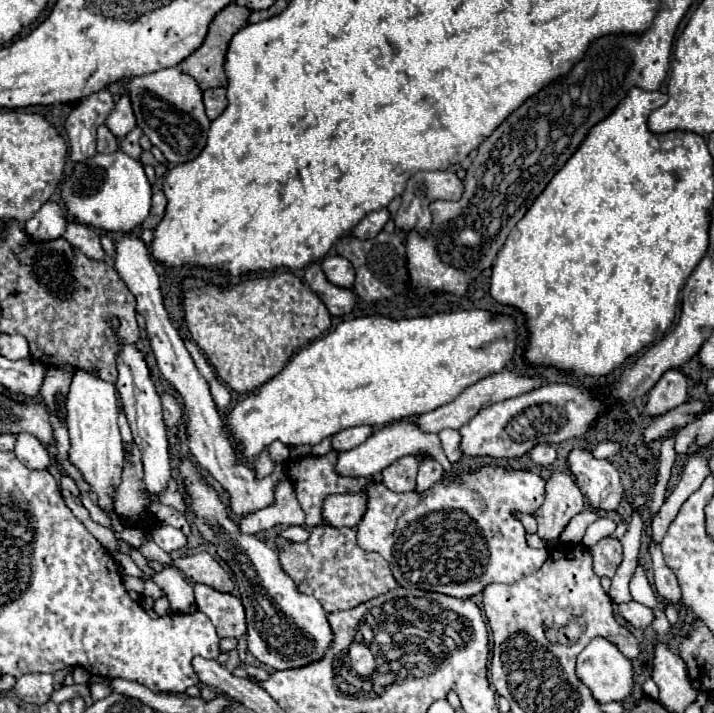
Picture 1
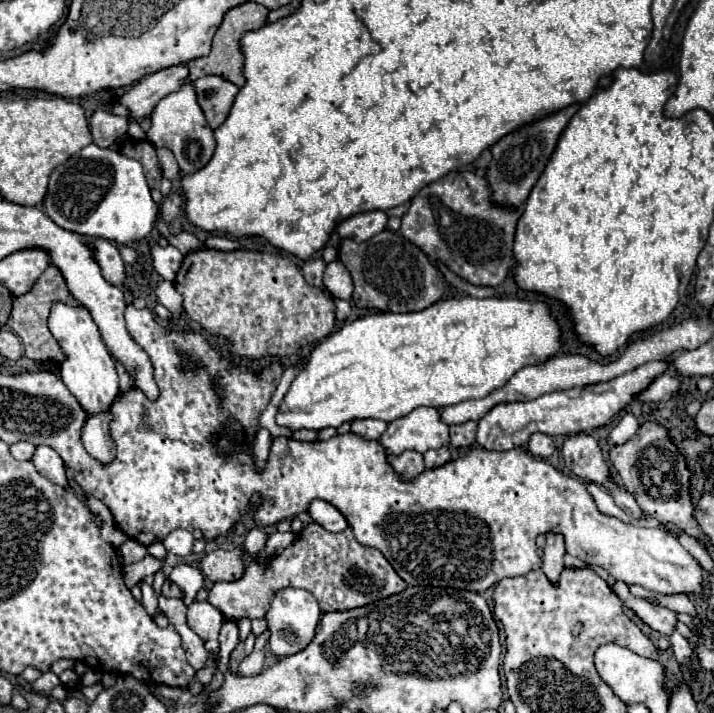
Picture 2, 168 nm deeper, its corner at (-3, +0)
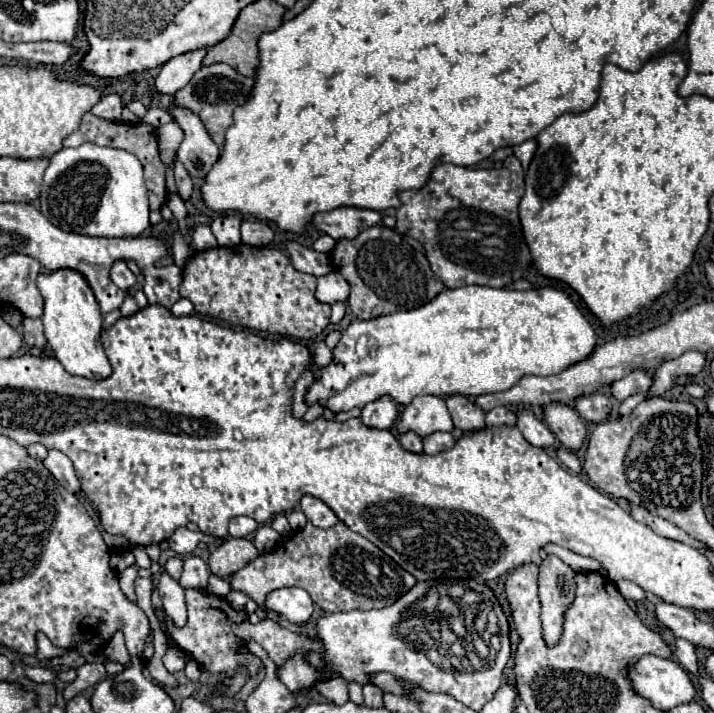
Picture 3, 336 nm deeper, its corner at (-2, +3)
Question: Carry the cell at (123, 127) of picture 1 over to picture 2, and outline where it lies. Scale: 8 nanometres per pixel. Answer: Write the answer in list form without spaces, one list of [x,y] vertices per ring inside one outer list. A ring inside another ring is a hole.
[[[187,64],[171,66],[139,80],[129,92],[121,96],[119,102],[131,110],[131,118],[143,118],[149,116],[149,112],[161,98],[177,92],[185,84],[191,84]]]

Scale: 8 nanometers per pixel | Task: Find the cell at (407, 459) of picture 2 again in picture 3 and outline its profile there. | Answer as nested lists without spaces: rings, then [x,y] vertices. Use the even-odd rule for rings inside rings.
[[[404,433],[398,437],[400,439],[400,445],[410,451],[410,453],[422,453],[422,439],[416,435],[416,433]]]

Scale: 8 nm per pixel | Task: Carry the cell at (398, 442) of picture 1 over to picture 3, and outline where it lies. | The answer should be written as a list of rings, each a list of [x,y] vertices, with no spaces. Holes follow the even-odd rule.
[[[424,395],[416,397],[408,407],[402,409],[396,423],[398,433],[414,431],[422,439],[436,431],[452,431],[452,419],[442,397]]]

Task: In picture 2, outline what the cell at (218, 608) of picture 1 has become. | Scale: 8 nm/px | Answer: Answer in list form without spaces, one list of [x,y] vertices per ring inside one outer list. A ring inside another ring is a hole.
[[[309,524],[301,530],[293,544],[289,544],[279,556],[271,560],[273,564],[259,564],[251,560],[245,574],[233,582],[217,582],[209,592],[209,602],[223,612],[225,618],[263,618],[269,610],[273,594],[291,586],[311,592],[321,612],[335,610],[353,610],[367,606],[379,600],[385,600],[393,594],[399,594],[407,588],[403,578],[393,570],[387,558],[371,546],[363,546],[355,540],[351,528],[333,534],[323,530],[319,524]]]

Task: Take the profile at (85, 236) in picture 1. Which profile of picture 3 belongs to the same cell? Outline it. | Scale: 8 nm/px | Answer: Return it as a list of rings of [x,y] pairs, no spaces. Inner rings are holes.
[[[114,261],[112,269],[110,269],[110,279],[112,279],[120,289],[124,289],[124,291],[128,291],[128,289],[136,283],[134,273],[126,267],[124,261]]]

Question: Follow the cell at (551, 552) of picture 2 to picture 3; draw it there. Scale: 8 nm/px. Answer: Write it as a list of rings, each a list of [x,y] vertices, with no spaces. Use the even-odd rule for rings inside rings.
[[[548,555],[540,565],[538,595],[542,603],[540,619],[546,645],[556,645],[560,639],[564,621],[562,615],[574,599],[574,575],[576,571],[572,571],[556,555]]]

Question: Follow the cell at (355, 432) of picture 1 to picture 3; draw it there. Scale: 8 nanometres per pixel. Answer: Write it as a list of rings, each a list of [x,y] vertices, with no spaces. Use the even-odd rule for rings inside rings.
[[[382,397],[374,403],[368,403],[362,409],[362,423],[372,429],[392,429],[400,413],[398,403],[394,403],[390,397]]]

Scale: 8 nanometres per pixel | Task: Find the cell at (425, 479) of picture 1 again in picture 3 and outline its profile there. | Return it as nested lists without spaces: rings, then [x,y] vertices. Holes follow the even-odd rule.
[[[432,433],[428,437],[424,437],[424,453],[428,455],[436,455],[442,451],[448,451],[454,447],[454,437],[452,433]]]

